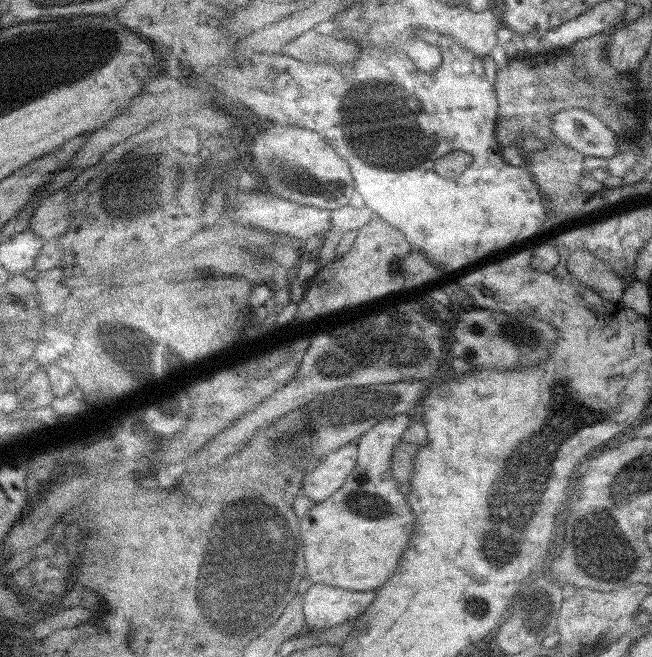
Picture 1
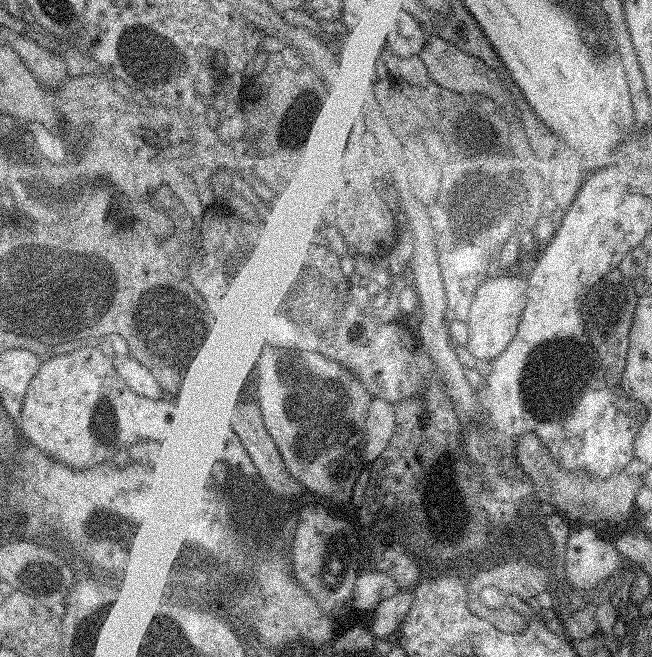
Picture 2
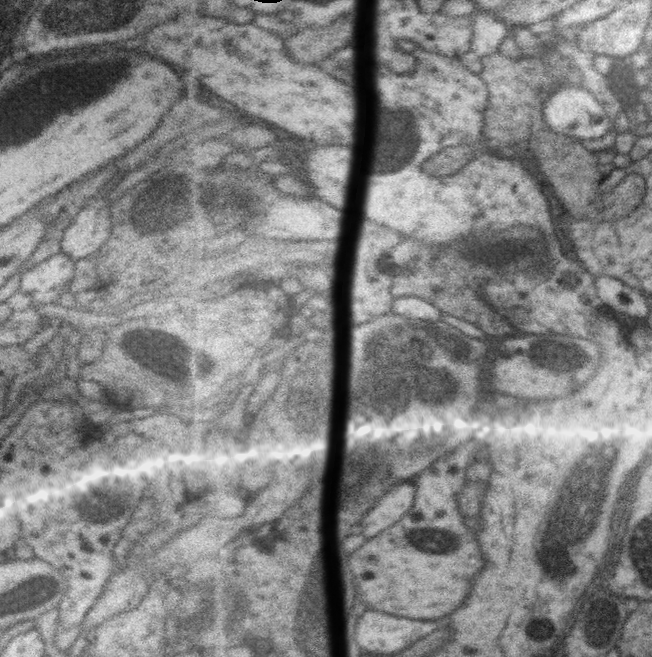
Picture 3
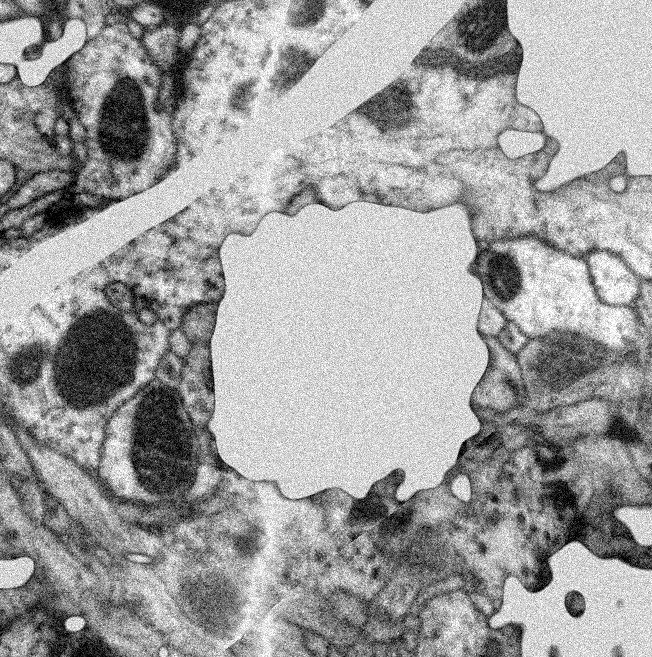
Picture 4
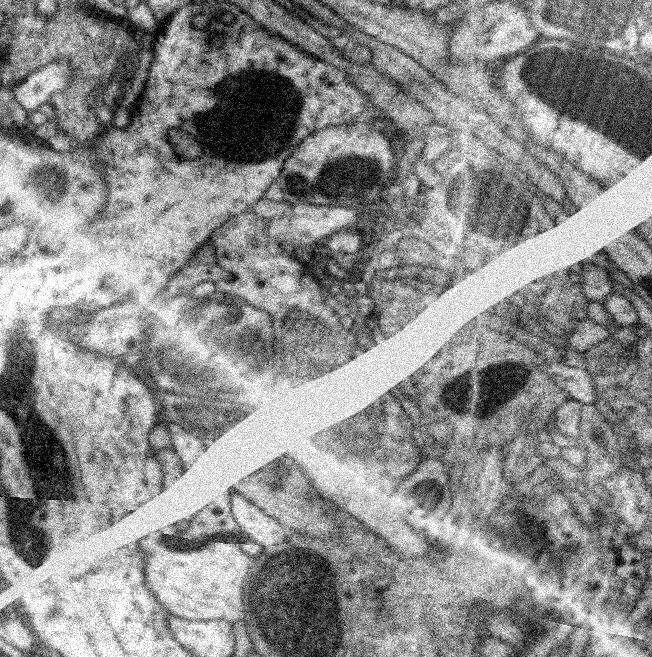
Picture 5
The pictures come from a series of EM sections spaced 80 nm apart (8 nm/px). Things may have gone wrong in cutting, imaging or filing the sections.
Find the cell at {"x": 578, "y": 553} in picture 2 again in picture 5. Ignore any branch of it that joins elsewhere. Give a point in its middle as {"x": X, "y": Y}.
{"x": 34, "y": 91}

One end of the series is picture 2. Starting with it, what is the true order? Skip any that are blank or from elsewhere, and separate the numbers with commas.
2, 3, 1, 5, 4

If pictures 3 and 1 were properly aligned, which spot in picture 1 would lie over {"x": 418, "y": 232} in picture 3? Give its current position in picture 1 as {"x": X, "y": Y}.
{"x": 425, "y": 232}

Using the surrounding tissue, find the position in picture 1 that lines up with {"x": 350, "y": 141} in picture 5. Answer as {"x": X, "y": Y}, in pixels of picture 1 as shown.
{"x": 288, "y": 136}

